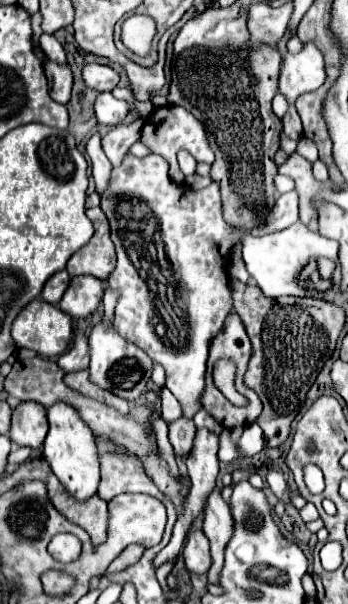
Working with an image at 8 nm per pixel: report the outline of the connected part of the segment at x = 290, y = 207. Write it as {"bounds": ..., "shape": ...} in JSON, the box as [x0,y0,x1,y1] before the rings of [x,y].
{"bounds":[251,190,299,236],"shape":[[[291,190],[277,198],[275,206],[271,208],[271,214],[267,216],[267,222],[263,226],[257,226],[251,234],[253,236],[271,234],[271,232],[289,228],[295,222],[299,222],[299,196],[295,190]]]}

